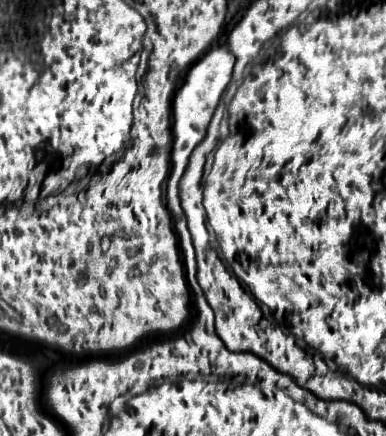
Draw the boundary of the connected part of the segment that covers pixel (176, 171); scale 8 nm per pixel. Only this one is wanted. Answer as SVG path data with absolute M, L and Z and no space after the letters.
M226 45L210 49L202 59L198 59L192 69L186 75L184 85L176 91L174 103L172 103L172 113L174 113L174 123L172 123L172 171L170 171L170 187L180 181L188 157L192 149L204 139L204 131L212 119L212 113L220 101L222 91L230 83L232 77L232 67L234 67L234 57L226 49Z

